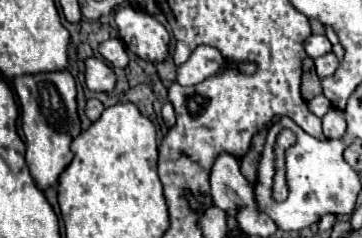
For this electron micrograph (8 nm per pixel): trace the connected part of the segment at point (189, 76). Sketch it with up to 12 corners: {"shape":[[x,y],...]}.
{"shape":[[199,45],[177,67],[179,85],[197,85],[215,75],[223,57],[215,47]]}

